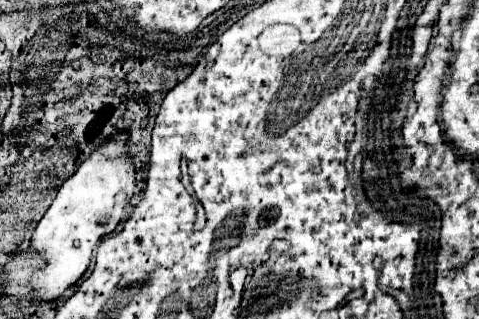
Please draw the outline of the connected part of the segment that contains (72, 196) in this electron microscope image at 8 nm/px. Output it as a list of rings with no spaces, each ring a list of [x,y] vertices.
[[[122,131],[88,155],[76,173],[62,183],[54,203],[40,219],[30,251],[46,259],[46,265],[38,269],[38,285],[34,285],[46,301],[58,299],[72,287],[88,269],[100,239],[112,233],[120,221],[128,219],[126,207],[136,193],[136,169],[128,137],[130,133]]]

